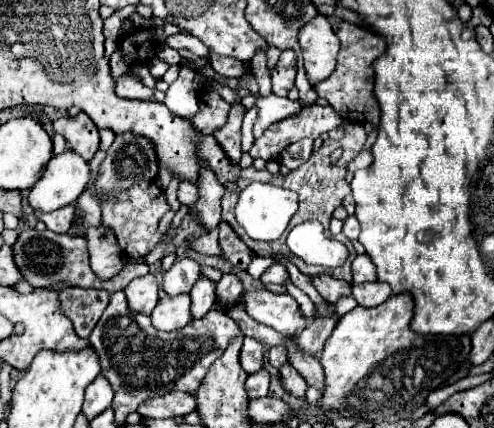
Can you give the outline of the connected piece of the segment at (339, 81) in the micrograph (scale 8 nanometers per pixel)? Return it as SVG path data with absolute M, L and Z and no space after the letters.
M338 22L334 26L334 34L340 38L336 70L330 78L316 84L314 90L320 98L326 98L342 118L360 122L360 124L370 122L372 126L378 126L380 110L378 110L378 102L376 102L374 94L372 94L372 88L374 88L372 62L386 52L386 40L384 40L384 36L380 36L372 30L350 24L350 22Z

